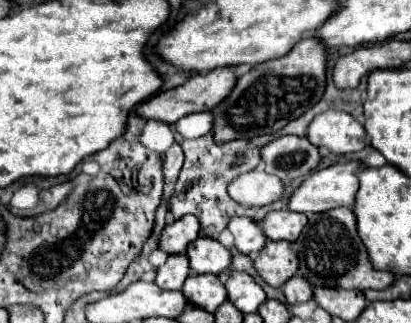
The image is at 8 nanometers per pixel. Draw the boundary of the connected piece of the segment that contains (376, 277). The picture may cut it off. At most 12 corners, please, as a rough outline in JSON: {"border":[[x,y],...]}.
{"border":[[352,209],[308,215],[294,243],[314,287],[384,289]]}

